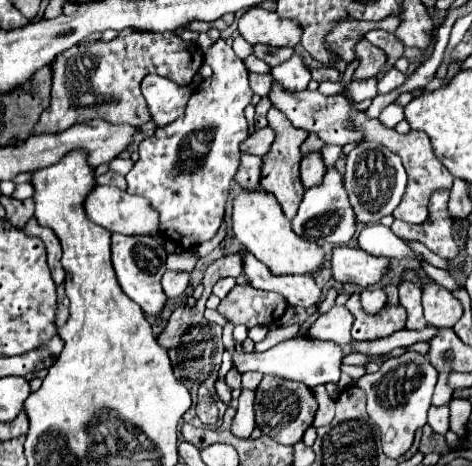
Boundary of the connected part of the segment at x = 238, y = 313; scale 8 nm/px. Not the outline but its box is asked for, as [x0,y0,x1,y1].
[217,284,287,328]

